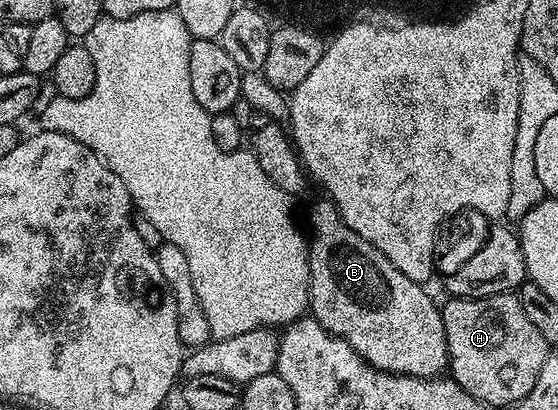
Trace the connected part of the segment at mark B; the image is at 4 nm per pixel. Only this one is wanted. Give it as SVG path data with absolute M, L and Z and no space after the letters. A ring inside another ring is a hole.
M323 196L320 202L311 206L307 214L306 225L309 227L309 307L310 317L319 321L333 336L345 340L353 352L361 355L373 368L390 374L408 374L418 378L433 378L442 375L448 369L447 341L443 311L426 294L418 282L409 280L405 272L393 268L373 244L361 240L353 228L343 222L343 217L331 199Z

